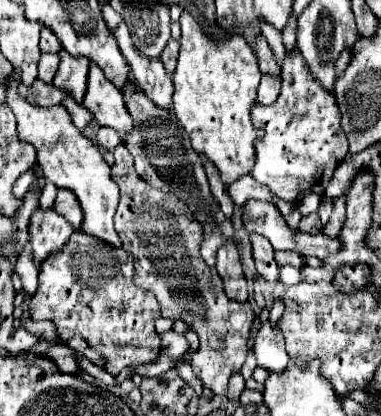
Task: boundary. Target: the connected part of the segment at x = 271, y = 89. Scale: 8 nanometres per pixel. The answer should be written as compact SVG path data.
M263 74L261 84L257 88L257 102L261 104L271 104L271 100L277 100L281 90L281 76L271 76Z

